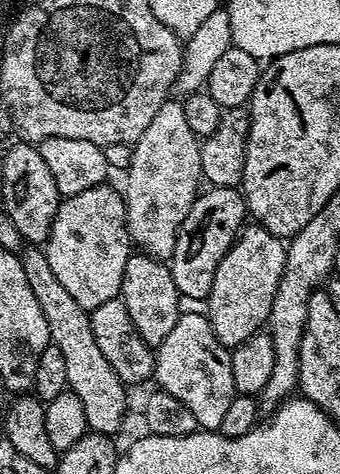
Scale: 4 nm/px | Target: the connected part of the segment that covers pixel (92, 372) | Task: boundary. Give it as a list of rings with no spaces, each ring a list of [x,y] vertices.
[[[24,245],[21,257],[29,289],[33,296],[37,296],[37,304],[41,304],[41,312],[45,312],[45,324],[49,324],[50,345],[57,347],[61,352],[61,360],[65,360],[68,387],[81,400],[88,427],[97,434],[114,435],[114,430],[122,424],[123,413],[127,410],[128,387],[119,379],[117,372],[109,368],[109,360],[105,360],[105,355],[97,345],[90,313],[83,310],[81,304],[69,296],[61,280],[53,276],[53,268],[49,268],[46,253],[38,245]]]

